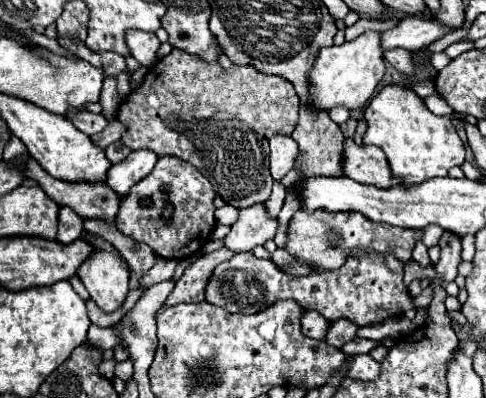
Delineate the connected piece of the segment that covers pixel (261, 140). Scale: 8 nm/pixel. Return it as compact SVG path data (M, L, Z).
M173 49L149 69L151 71L145 75L143 83L131 91L119 107L117 119L127 127L125 135L121 135L123 145L131 151L149 149L159 157L173 155L189 161L211 181L217 195L237 209L267 201L273 185L269 173L269 139L273 135L289 135L299 119L299 97L293 85L281 77L261 75L253 67L233 65L225 71L219 63L205 63L181 49Z

